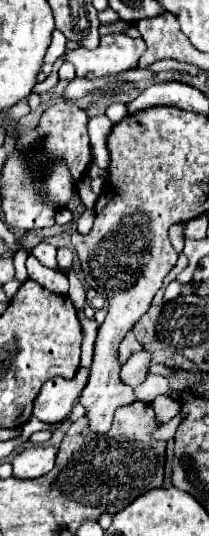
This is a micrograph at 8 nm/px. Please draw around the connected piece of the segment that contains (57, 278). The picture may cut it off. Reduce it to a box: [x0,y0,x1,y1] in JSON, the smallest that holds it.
[26,255,68,295]

